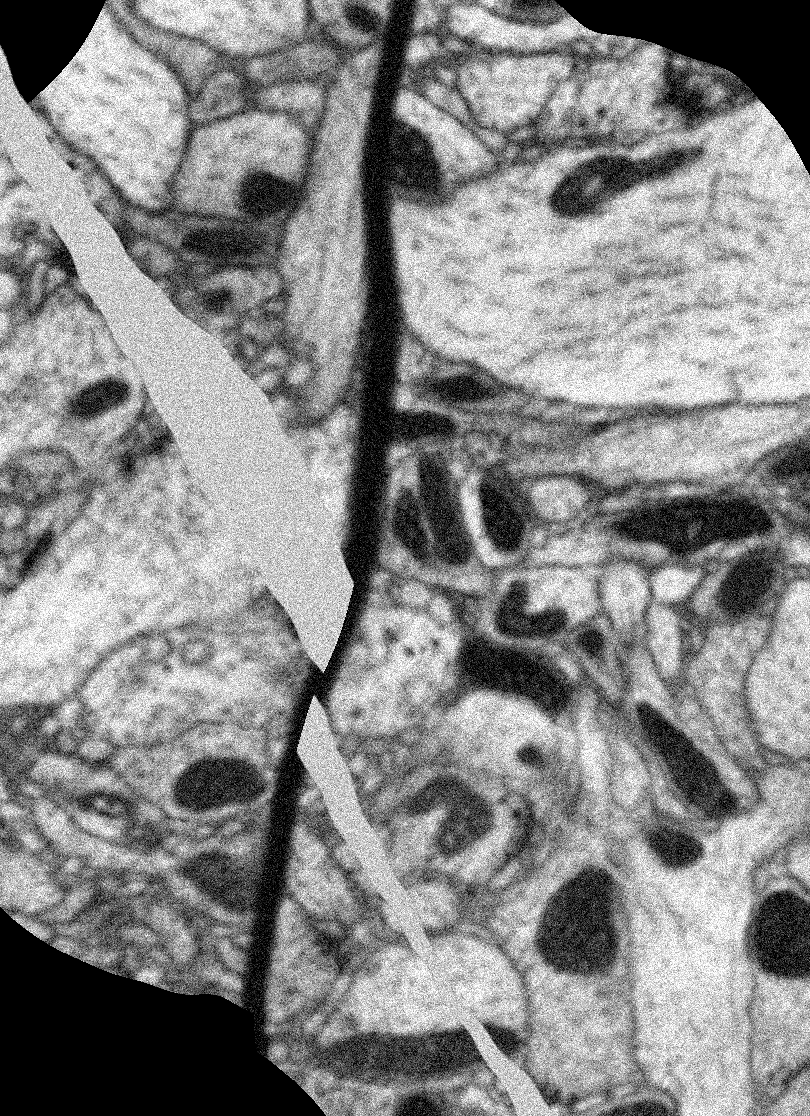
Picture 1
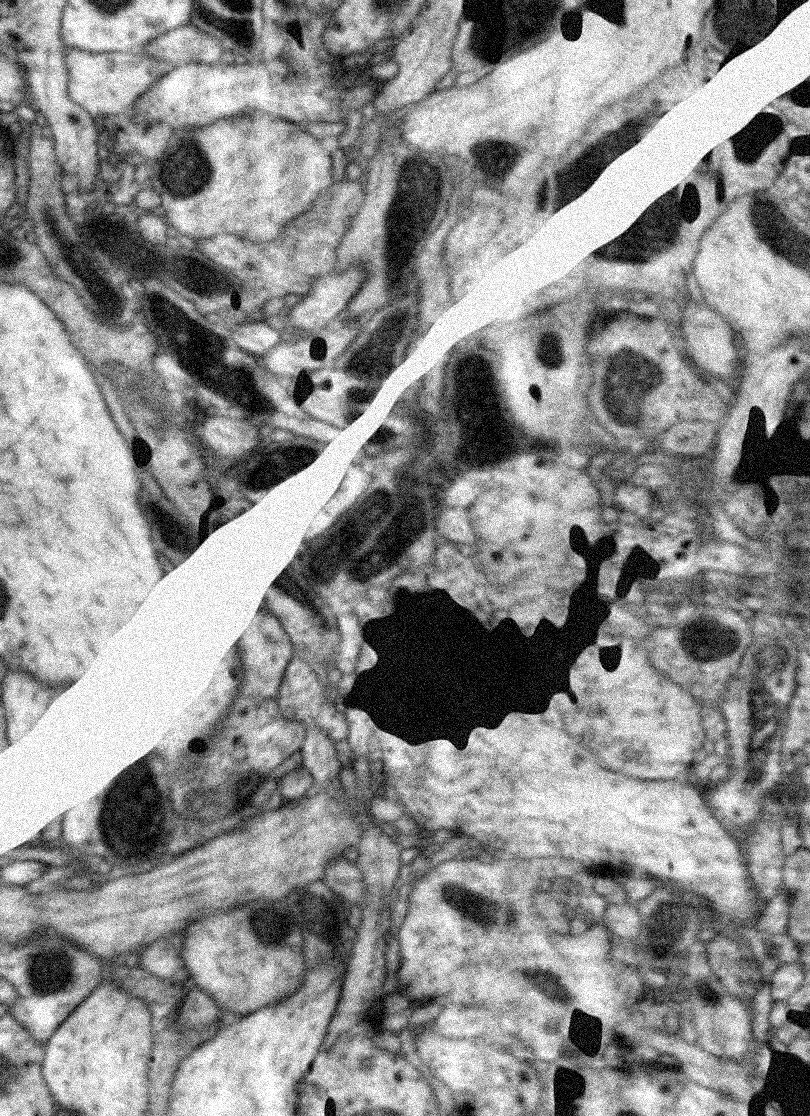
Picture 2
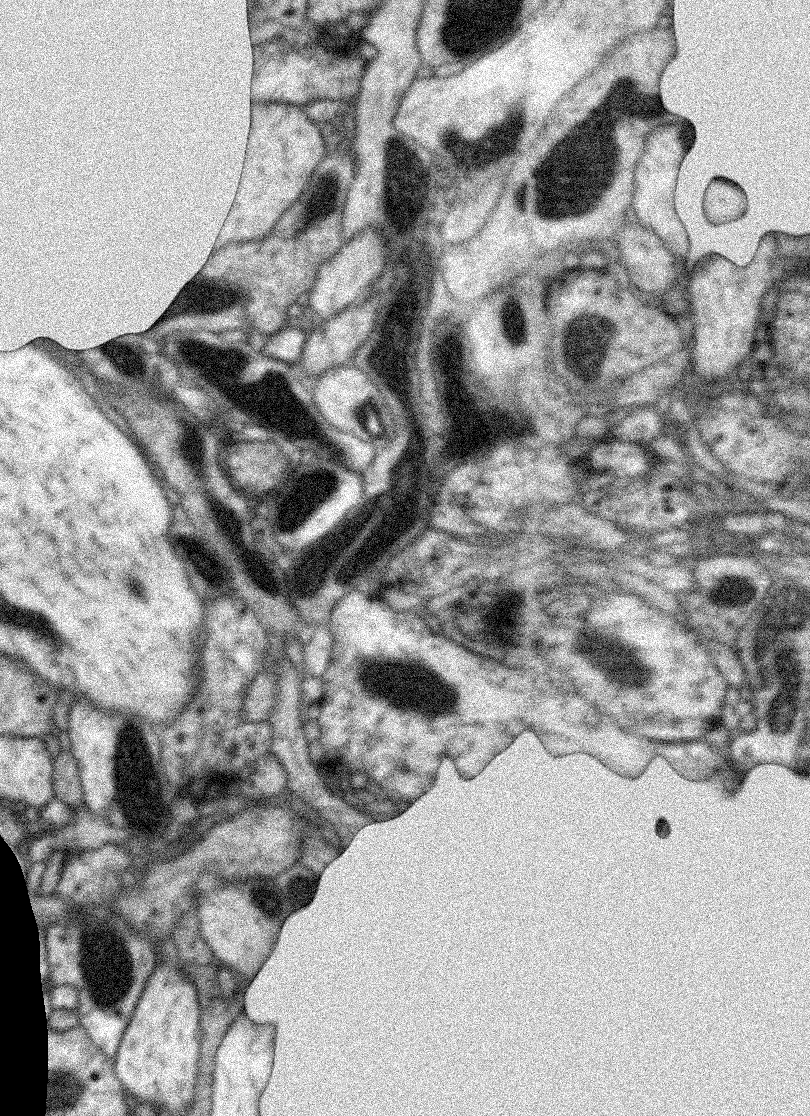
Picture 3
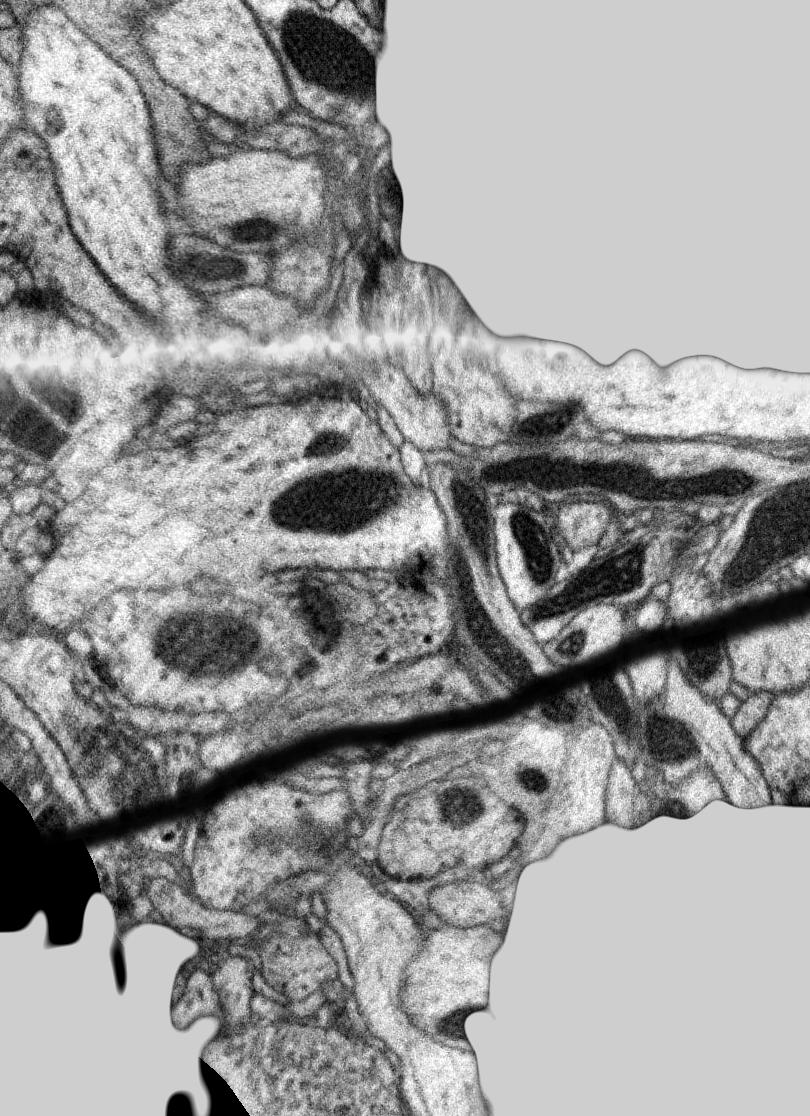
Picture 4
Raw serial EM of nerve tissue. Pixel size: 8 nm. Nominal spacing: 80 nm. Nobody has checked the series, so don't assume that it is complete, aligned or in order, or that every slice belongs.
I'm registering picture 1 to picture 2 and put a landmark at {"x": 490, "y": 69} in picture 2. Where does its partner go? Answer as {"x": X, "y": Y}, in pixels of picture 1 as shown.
{"x": 757, "y": 893}

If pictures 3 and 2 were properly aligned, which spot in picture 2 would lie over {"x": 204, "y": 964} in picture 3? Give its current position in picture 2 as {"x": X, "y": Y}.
{"x": 171, "y": 976}

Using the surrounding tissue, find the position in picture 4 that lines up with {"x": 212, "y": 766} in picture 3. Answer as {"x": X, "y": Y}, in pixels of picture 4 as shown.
{"x": 381, "y": 288}

